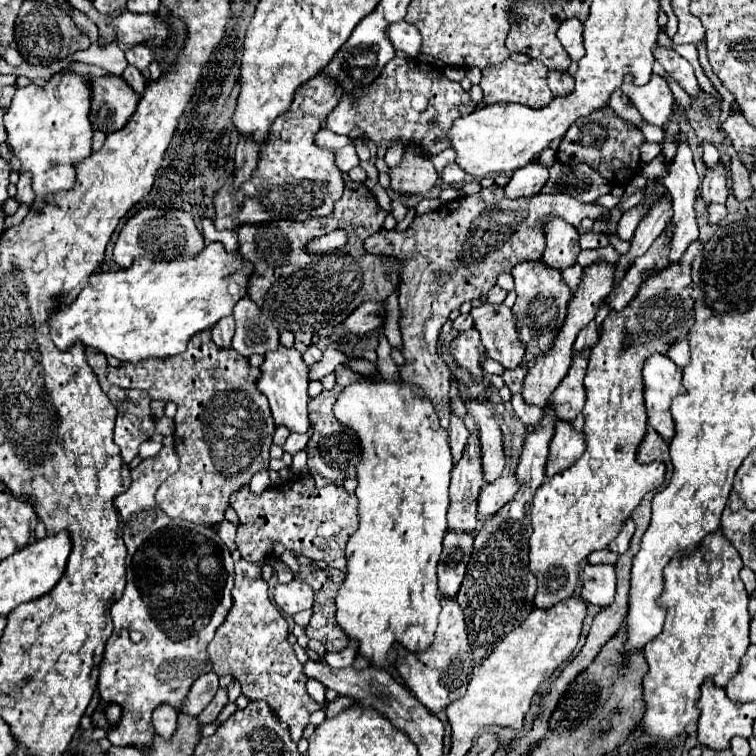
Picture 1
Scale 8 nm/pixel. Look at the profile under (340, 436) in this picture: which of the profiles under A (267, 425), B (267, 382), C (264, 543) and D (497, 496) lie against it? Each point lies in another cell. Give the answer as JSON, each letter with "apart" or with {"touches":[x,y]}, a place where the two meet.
{"A":"apart","B":{"touches":[308,413]},"C":{"touches":[323,486]},"D":"apart"}

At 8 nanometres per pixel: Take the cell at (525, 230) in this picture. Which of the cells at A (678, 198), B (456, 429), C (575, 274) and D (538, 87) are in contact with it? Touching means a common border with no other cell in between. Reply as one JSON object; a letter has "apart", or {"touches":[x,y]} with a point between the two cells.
{"A":"apart","B":{"touches":[448,417]},"C":"apart","D":"apart"}

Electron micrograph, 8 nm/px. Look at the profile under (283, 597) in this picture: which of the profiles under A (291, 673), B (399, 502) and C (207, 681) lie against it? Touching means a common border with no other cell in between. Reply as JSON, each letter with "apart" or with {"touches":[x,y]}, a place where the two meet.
{"A":{"touches":[276,605]},"B":"apart","C":"apart"}

